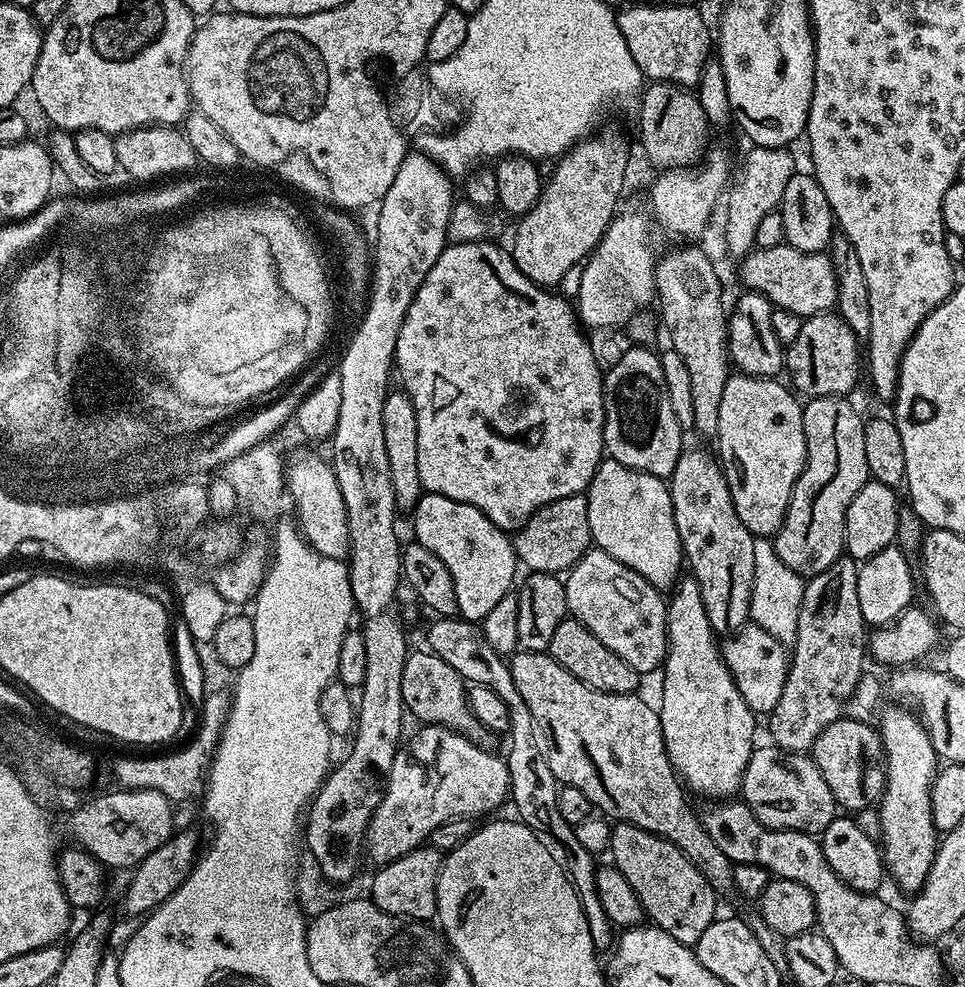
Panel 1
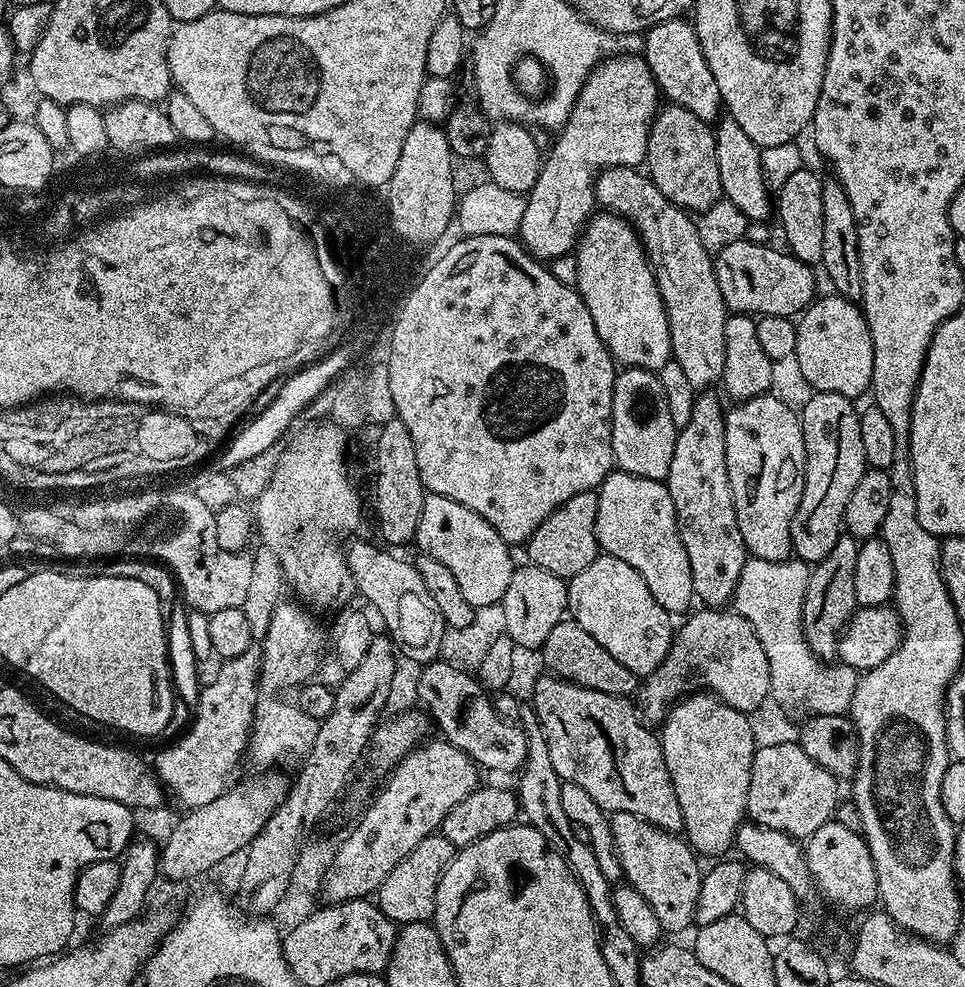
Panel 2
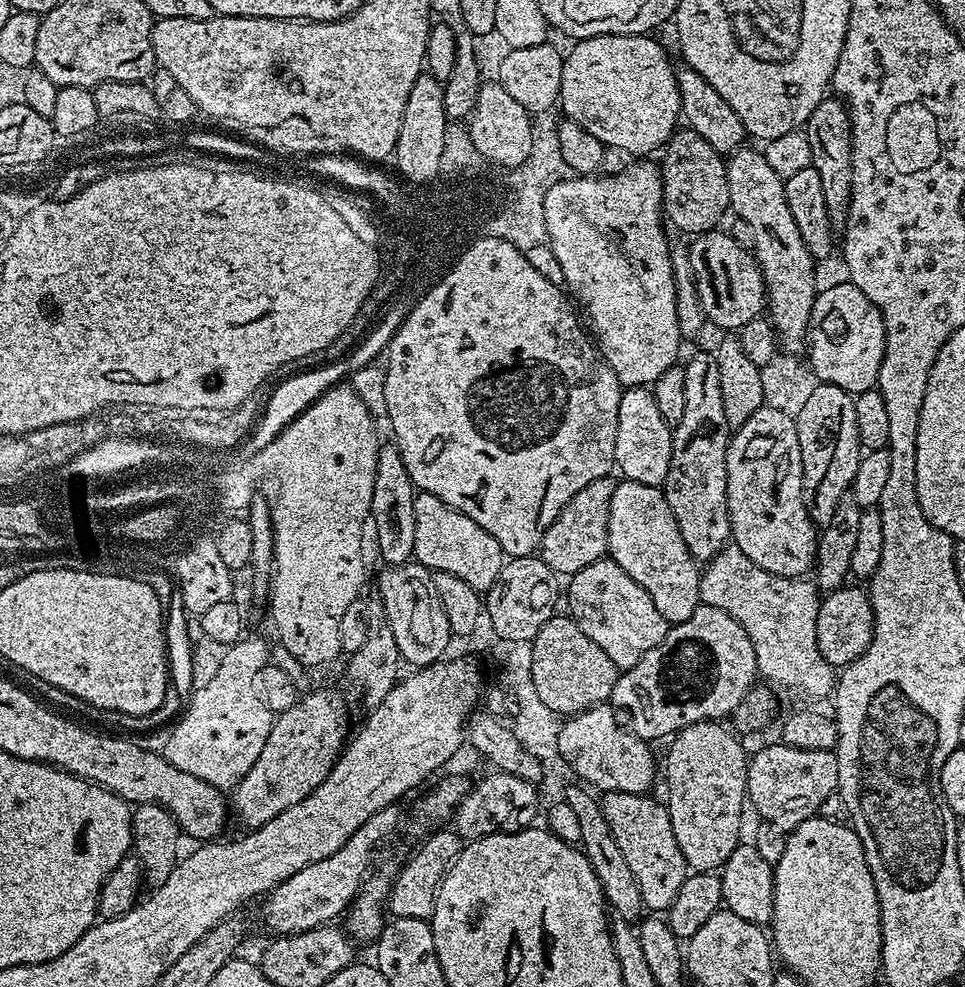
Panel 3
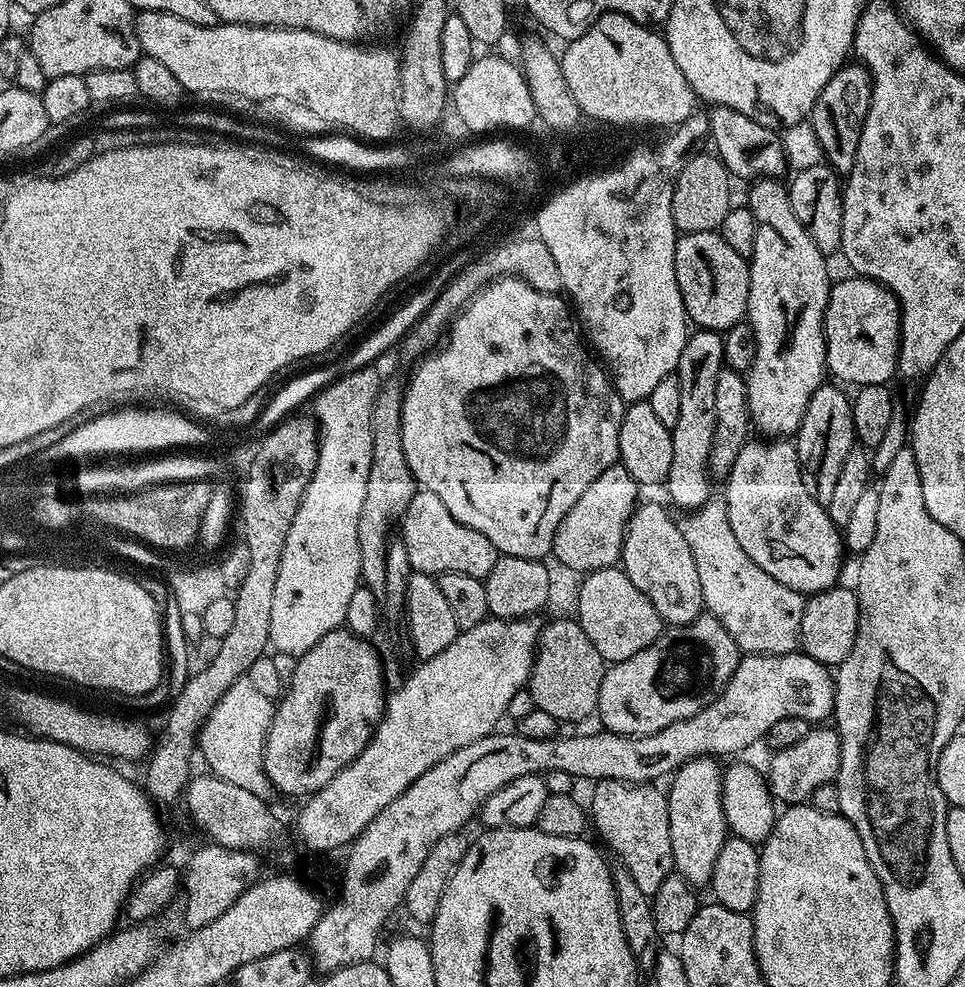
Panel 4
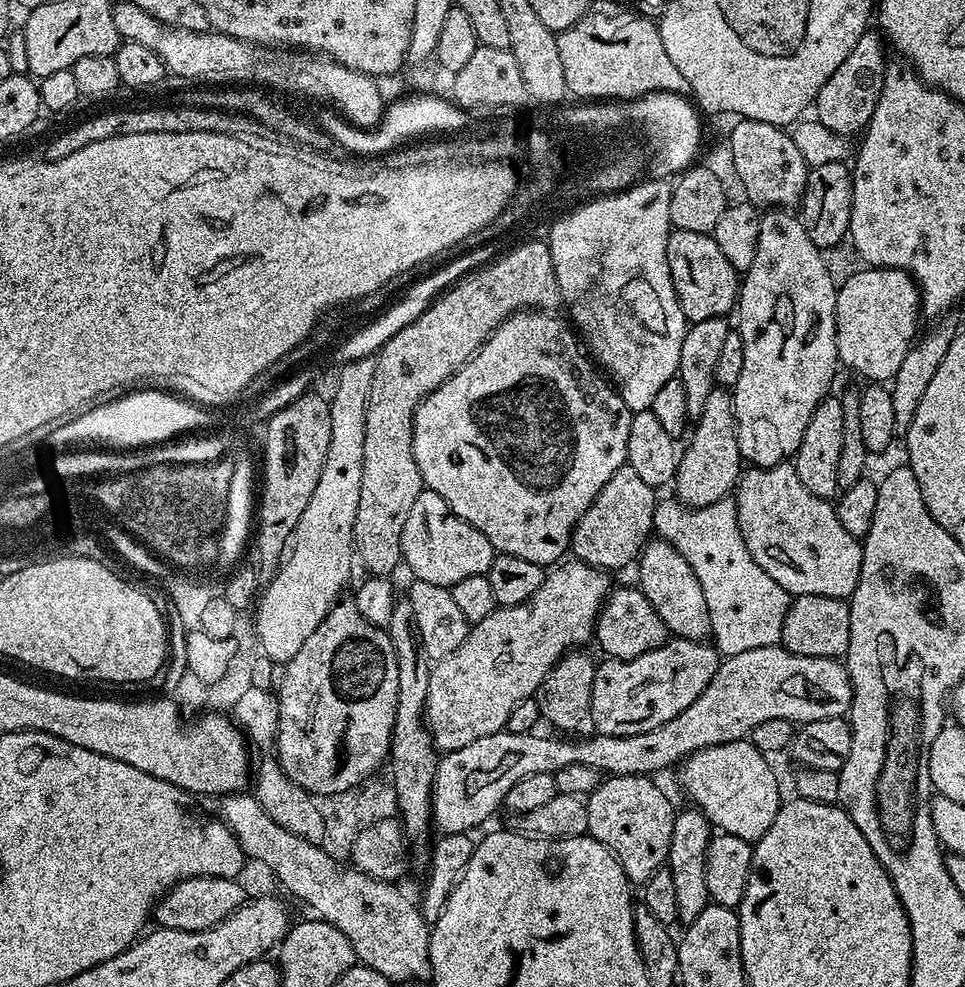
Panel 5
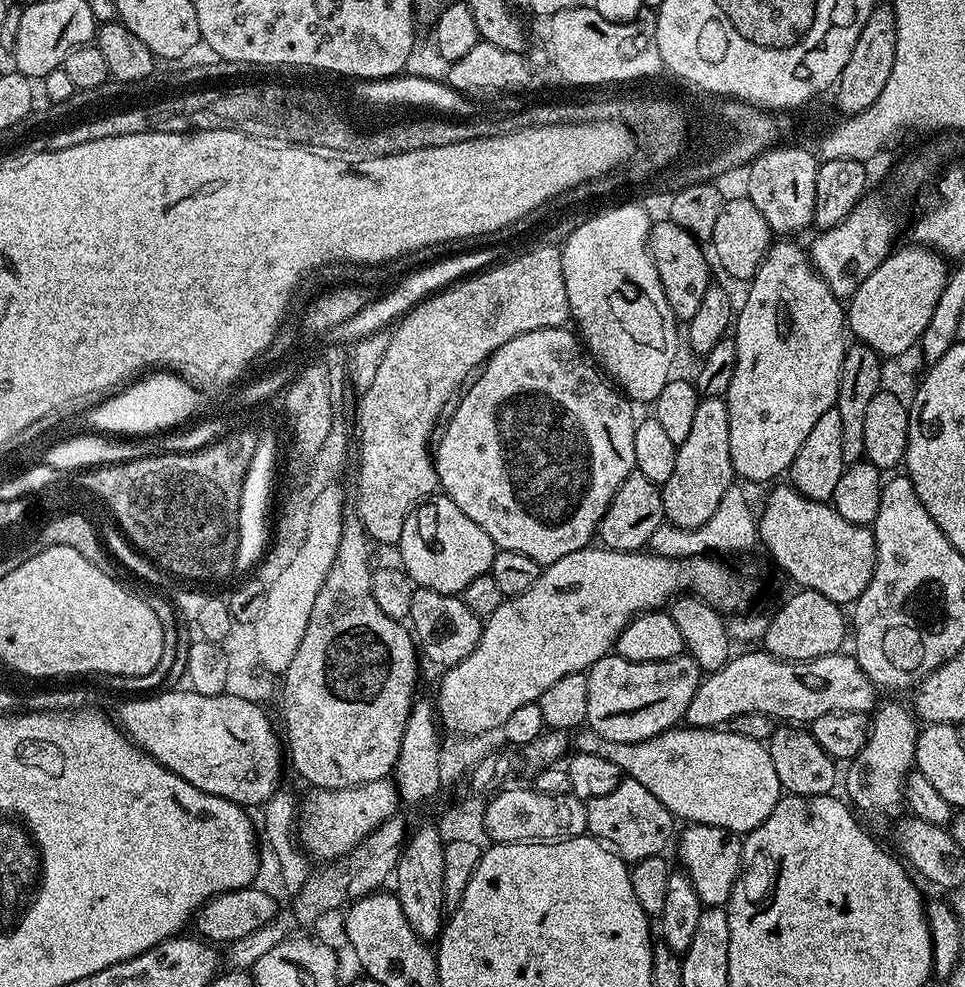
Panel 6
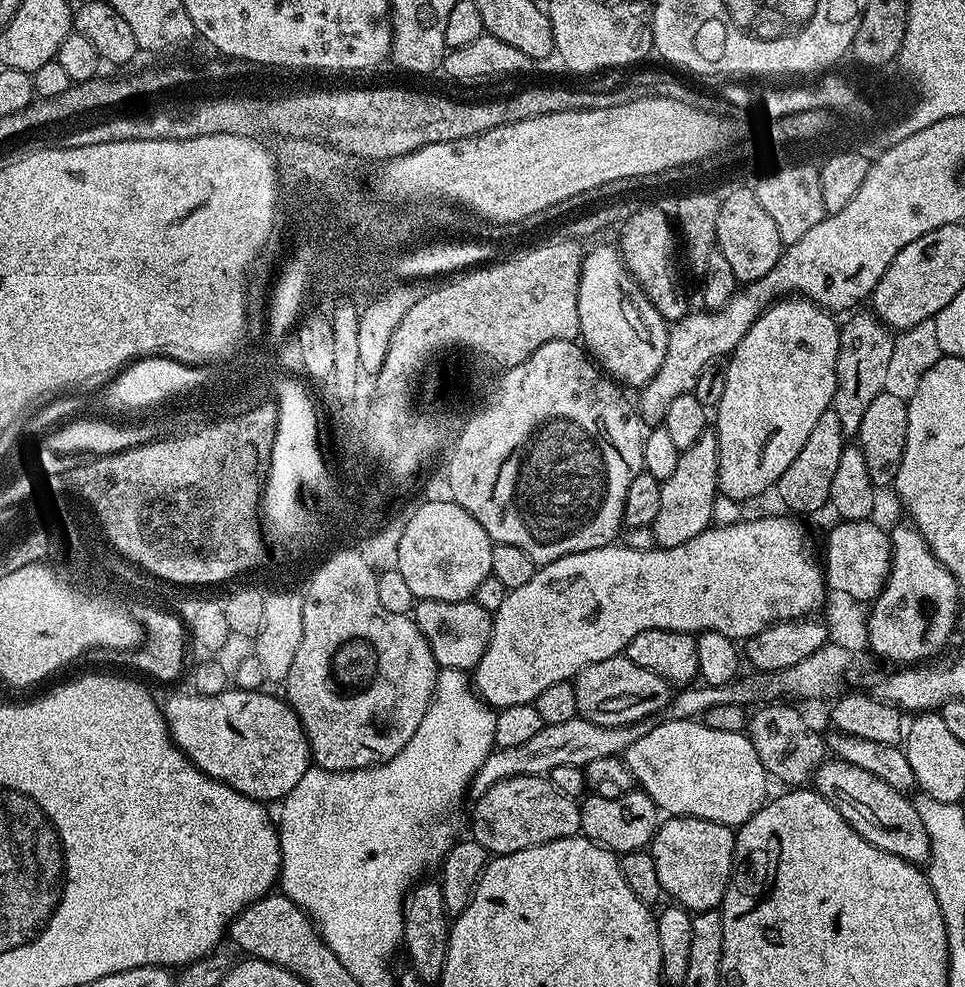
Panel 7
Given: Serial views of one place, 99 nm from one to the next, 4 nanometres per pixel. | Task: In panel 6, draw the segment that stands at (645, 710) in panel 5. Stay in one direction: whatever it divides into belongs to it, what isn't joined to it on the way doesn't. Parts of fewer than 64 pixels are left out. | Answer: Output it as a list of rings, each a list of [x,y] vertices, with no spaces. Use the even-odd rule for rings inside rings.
[[[609,654],[594,662],[586,675],[587,727],[604,740],[634,744],[677,727],[687,717],[688,707],[702,679],[698,662],[687,654],[641,664]]]

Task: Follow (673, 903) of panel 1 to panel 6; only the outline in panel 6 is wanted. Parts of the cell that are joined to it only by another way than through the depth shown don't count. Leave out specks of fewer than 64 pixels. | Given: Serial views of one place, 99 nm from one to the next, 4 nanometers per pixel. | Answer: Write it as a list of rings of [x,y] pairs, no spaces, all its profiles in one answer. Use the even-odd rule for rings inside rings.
[[[621,779],[620,784],[610,790],[610,794],[593,796],[587,801],[587,806],[587,835],[605,844],[614,855],[621,856],[629,865],[637,864],[642,858],[659,856],[671,840],[673,843],[672,812],[650,790],[646,790],[646,786],[634,779]]]

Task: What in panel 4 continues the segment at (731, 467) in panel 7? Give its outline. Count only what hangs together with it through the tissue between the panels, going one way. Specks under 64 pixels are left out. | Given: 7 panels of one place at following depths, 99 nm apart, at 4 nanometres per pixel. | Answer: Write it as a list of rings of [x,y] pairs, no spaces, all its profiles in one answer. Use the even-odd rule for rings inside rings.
[[[761,178],[751,185],[748,192],[747,207],[751,208],[756,219],[756,237],[754,238],[754,254],[750,257],[748,269],[750,270],[750,298],[748,299],[747,323],[752,325],[754,336],[758,342],[758,354],[754,358],[752,368],[747,372],[748,382],[748,405],[752,411],[752,422],[757,432],[764,438],[792,438],[795,437],[800,428],[802,418],[806,414],[806,406],[810,406],[810,398],[814,398],[814,390],[818,390],[820,385],[825,383],[826,373],[828,372],[828,363],[826,362],[826,338],[824,337],[824,311],[828,305],[828,289],[830,279],[828,280],[828,264],[825,253],[814,246],[814,238],[806,234],[802,222],[794,218],[794,206],[790,206],[787,187],[776,178]]]

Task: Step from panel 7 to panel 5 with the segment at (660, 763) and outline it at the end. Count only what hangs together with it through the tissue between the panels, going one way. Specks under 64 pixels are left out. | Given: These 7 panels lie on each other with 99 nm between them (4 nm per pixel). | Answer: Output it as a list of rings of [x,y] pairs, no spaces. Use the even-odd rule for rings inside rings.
[[[746,738],[707,747],[681,763],[682,786],[689,801],[715,829],[753,843],[770,828],[782,803],[778,778],[767,760]]]

